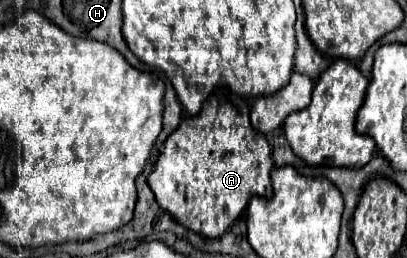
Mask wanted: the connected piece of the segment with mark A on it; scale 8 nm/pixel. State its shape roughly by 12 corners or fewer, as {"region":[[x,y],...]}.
{"region":[[217,90],[167,138],[147,182],[219,238],[271,196],[271,146]]}

